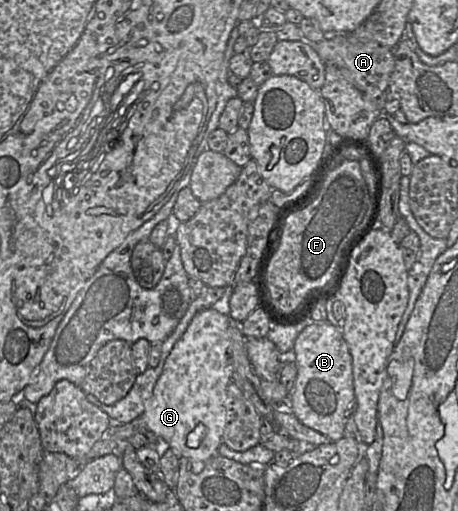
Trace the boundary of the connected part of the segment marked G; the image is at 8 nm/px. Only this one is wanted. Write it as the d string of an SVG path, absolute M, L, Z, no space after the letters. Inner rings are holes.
M212 308L197 313L166 358L162 373L155 384L152 396L146 402L143 414L129 423L109 426L85 456L85 463L112 453L121 441L127 440L139 431L152 431L159 440L168 444L179 459L188 460L191 471L201 472L205 462L217 455L222 443L226 422L227 387L232 381L232 321L229 315Z

